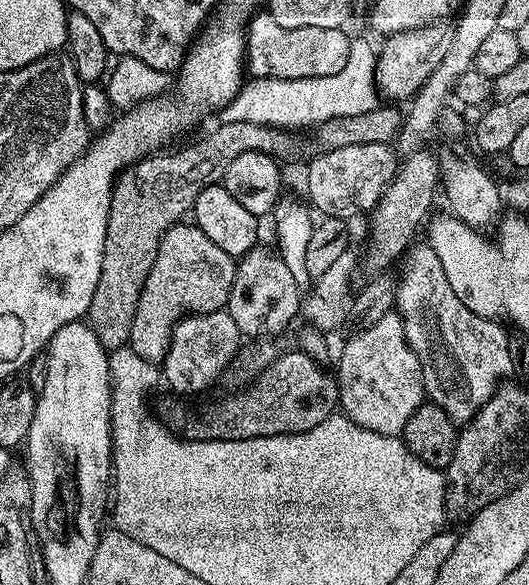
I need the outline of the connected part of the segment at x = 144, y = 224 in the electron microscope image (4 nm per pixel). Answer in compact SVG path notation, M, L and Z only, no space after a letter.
M379 104L373 111L359 113L358 116L330 120L322 126L322 146L316 142L307 142L304 138L295 138L297 135L287 129L262 124L220 122L205 138L198 139L186 150L178 150L174 154L157 152L141 158L132 166L125 166L110 196L106 248L102 252L102 276L98 276L98 288L94 288L94 300L90 300L86 315L88 325L105 350L111 352L128 346L130 324L134 320L134 312L138 312L138 300L142 296L146 276L150 276L150 268L154 268L162 236L166 236L171 226L181 225L187 219L184 218L187 214L189 217L202 188L223 183L230 164L234 164L242 152L262 152L271 154L277 160L285 160L295 154L315 156L321 150L334 152L334 148L350 148L350 144L392 144L397 141L397 135L405 122L405 115L395 108L392 104Z

